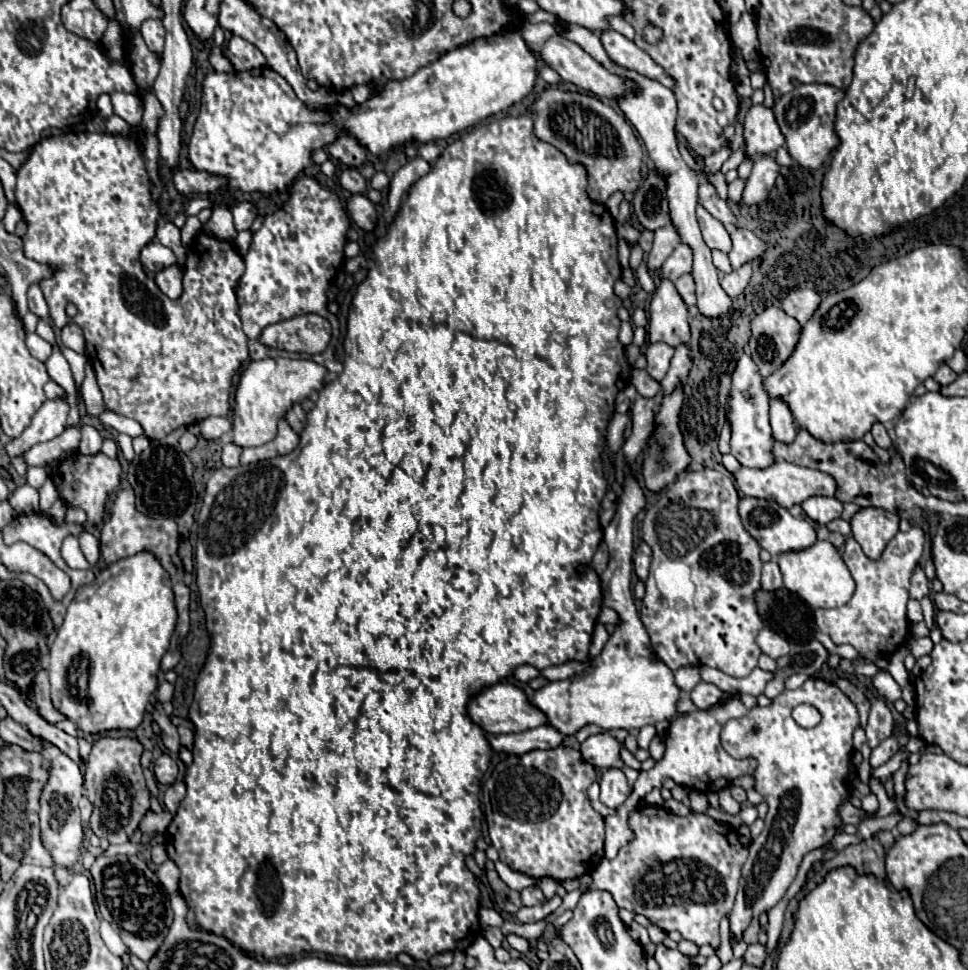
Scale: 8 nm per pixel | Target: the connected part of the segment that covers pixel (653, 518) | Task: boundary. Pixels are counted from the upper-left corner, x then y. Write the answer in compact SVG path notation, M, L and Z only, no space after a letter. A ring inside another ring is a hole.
M705 468L705 470L701 470L701 472L687 472L687 474L683 474L683 478L677 478L677 482L675 482L673 486L669 486L669 488L659 496L657 504L651 506L651 508L647 510L647 514L645 514L645 520L643 520L643 528L641 528L641 530L643 530L643 540L645 540L645 542L651 546L651 550L653 550L653 562L651 562L649 578L647 578L647 582L645 582L647 592L645 592L643 606L641 606L641 620L643 620L643 624L645 624L645 628L647 628L649 636L651 636L651 646L653 646L653 650L655 650L657 658L663 660L671 670L677 670L677 668L687 666L687 664L691 664L691 666L711 666L711 668L719 668L721 672L725 672L725 674L729 674L729 676L743 678L743 676L749 676L749 674L751 674L751 670L757 666L757 658L761 656L761 650L759 650L759 646L755 644L755 638L757 638L759 630L763 628L763 620L761 620L761 616L759 616L759 612L757 612L757 606L755 606L755 592L761 588L761 566L763 566L763 562L761 562L761 558L759 558L759 544L747 534L747 530L745 530L743 524L741 524L741 518L739 518L739 512L737 512L737 504L739 504L739 494L737 494L737 490L735 490L735 484L733 484L727 476L723 476L721 472ZM663 560L681 560L685 566L691 568L691 582L695 584L695 594L693 594L693 600L691 600L689 604L673 604L673 606L671 606L671 604L667 602L667 598L659 592L653 572L655 572L655 568L657 568Z

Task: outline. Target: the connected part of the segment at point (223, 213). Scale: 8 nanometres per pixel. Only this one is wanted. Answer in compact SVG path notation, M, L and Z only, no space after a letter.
M215 206L211 220L203 226L209 234L223 238L223 240L235 240L237 230L233 226L233 216L227 206Z

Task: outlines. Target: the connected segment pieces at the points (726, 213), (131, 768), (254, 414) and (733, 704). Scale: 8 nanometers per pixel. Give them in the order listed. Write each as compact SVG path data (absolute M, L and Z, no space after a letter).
M701 182L699 184L699 204L711 212L717 220L721 220L723 224L735 224L735 216L731 212L731 208L727 206L727 202L717 194L715 186L711 182Z
M101 736L93 742L89 752L85 764L85 792L93 804L89 826L99 838L109 840L111 844L125 844L149 810L151 792L141 770L141 754L143 744L139 740L113 736Z
M263 358L251 362L241 374L235 410L233 410L233 442L237 446L261 446L275 438L277 422L291 410L293 404L309 398L313 390L321 390L325 384L327 368L315 364L313 360L293 360L293 358Z
M733 694L729 698L729 702L721 704L717 710L695 710L691 714L685 714L677 720L673 720L669 724L669 730L665 734L665 756L655 764L653 770L645 772L641 770L635 784L633 784L633 792L629 794L629 798L615 810L615 814L605 816L605 858L615 858L615 854L619 852L619 848L623 848L627 842L633 840L633 830L629 828L629 816L631 812L637 808L639 800L651 792L653 788L661 788L665 778L675 780L681 786L687 786L691 790L709 794L709 792L719 792L721 788L725 788L733 778L737 776L745 776L749 772L755 770L755 760L753 758L743 758L743 760L735 760L731 758L725 748L721 746L719 734L721 728L725 726L727 720L731 718L741 718L745 716L751 708L757 706L757 698L749 696L749 694Z

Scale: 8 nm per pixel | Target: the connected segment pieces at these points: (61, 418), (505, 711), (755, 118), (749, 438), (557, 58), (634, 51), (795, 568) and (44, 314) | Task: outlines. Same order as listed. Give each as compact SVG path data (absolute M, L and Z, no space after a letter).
M67 398L45 400L43 406L39 408L39 412L35 414L31 426L19 438L13 438L5 446L5 450L9 450L7 454L11 458L11 464L15 466L19 476L25 478L27 464L23 460L23 452L17 452L17 450L29 450L35 444L45 442L45 438L59 436L65 430L65 426L67 426L67 414L69 414Z
M499 682L499 684L493 684L493 686L485 688L483 692L479 692L477 696L471 698L467 710L469 710L471 720L475 724L479 724L489 734L525 732L525 730L537 728L537 726L547 722L547 716L537 706L531 704L527 694L521 688L517 688L517 686L509 684L509 682Z
M763 104L751 106L745 122L743 122L743 146L745 156L773 156L779 146L785 144L785 138L775 122L773 110L765 108Z
M745 354L739 362L737 368L733 372L733 386L731 386L731 414L729 414L729 422L731 422L731 454L749 468L763 468L763 466L771 466L771 462L775 462L775 458L771 458L771 426L769 426L769 410L767 410L767 402L769 402L769 394L763 386L763 376L759 374L757 364Z
M553 34L547 42L543 42L539 56L545 60L547 66L551 66L565 82L571 82L583 90L593 92L595 96L605 96L605 98L617 98L623 94L629 94L631 90L637 90L635 84L631 80L623 80L615 74L611 74L609 70L605 70L599 62L595 62L587 52L583 52L579 46L575 46L573 42L567 42L567 38Z
M607 28L601 34L601 42L613 62L627 66L631 70L637 70L639 74L653 78L667 88L675 86L675 82L671 82L671 78L667 78L667 74L663 74L663 70L659 70L659 66L655 66L655 62L643 50L639 50L631 40L627 40L623 34Z
M817 540L813 546L795 550L795 552L783 552L777 556L777 564L783 574L785 588L799 594L807 604L813 608L837 608L849 602L851 594L855 592L855 582L841 560L839 552L831 542Z
M33 284L33 286L29 286L29 292L27 294L29 294L29 310L33 314L37 314L39 318L49 320L49 306L47 306L47 302L43 298L41 288L37 284Z

